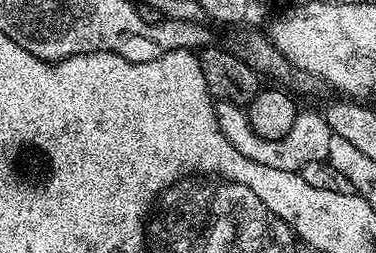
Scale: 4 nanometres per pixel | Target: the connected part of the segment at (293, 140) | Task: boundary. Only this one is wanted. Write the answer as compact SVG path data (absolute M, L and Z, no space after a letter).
M228 100L215 101L215 105L218 130L226 134L226 142L230 142L230 146L234 146L234 150L238 150L242 158L250 158L250 162L258 162L258 166L270 166L274 170L286 170L299 174L302 166L328 158L333 135L330 126L324 121L319 111L297 111L294 126L290 126L290 134L286 134L286 138L271 140L262 138L260 134L254 134L248 121L247 111L241 105L232 104Z

